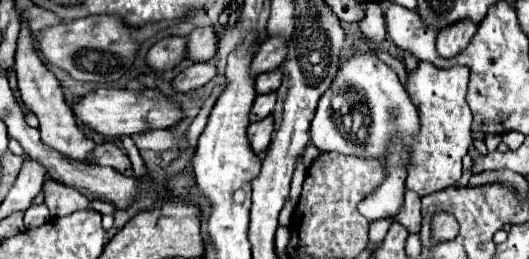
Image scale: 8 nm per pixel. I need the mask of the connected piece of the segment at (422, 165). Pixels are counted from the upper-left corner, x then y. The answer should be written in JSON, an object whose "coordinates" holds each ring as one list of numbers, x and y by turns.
{"coordinates":[[418,62,416,70,408,72,406,78,406,92,412,100,412,104,418,110,420,128,412,142,412,154,408,158,408,178,406,178,406,190,416,192,420,198,440,192,448,186,454,186,460,180,462,174,462,156,472,146,472,112,466,104,466,88,468,88,468,68,466,66,452,66,452,68,436,68,430,62]]}

